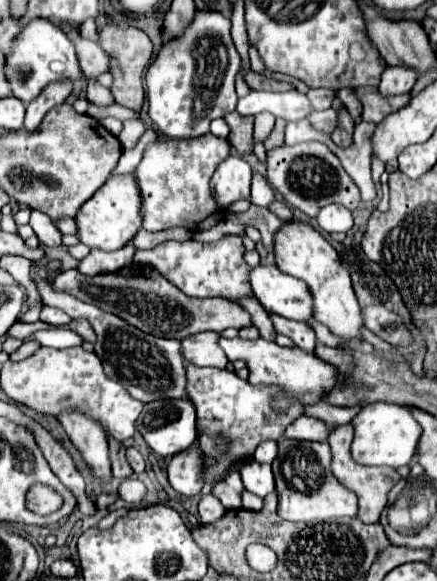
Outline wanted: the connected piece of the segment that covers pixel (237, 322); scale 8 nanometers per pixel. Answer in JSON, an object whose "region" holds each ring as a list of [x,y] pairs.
{"region":[[[142,266],[140,276],[128,278],[124,278],[122,274],[98,274],[88,278],[78,270],[66,270],[52,280],[52,288],[58,292],[68,292],[78,300],[96,304],[98,308],[104,308],[108,312],[116,312],[116,316],[128,320],[128,324],[158,338],[184,340],[204,330],[222,332],[226,328],[242,330],[252,326],[252,316],[238,302],[224,298],[190,298],[168,280],[164,280],[160,274],[148,270],[148,266]]]}

